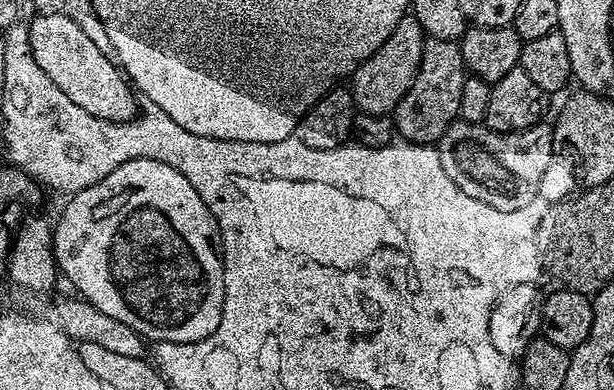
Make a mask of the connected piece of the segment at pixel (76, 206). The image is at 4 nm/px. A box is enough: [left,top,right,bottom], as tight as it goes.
[53,158,223,343]

